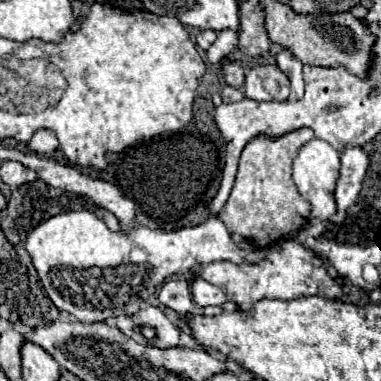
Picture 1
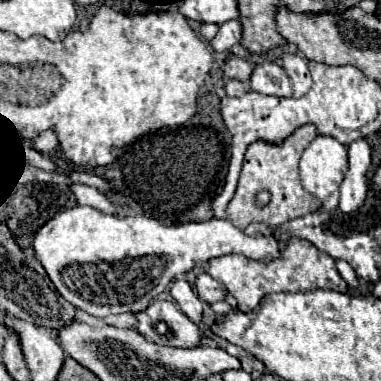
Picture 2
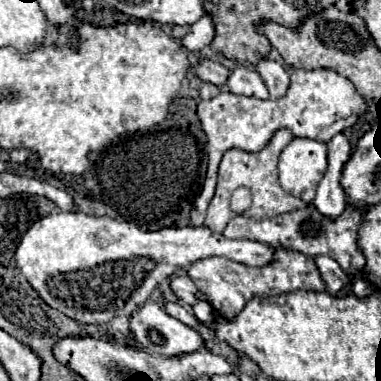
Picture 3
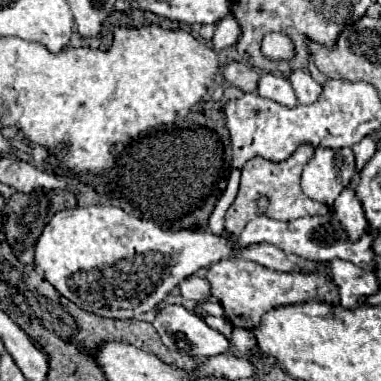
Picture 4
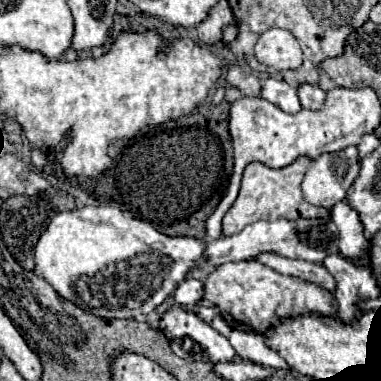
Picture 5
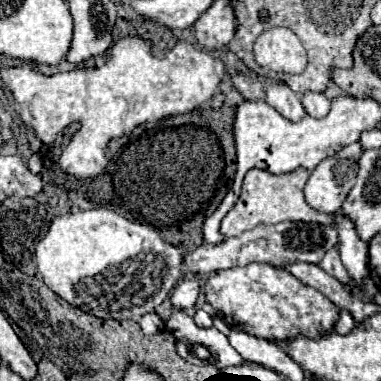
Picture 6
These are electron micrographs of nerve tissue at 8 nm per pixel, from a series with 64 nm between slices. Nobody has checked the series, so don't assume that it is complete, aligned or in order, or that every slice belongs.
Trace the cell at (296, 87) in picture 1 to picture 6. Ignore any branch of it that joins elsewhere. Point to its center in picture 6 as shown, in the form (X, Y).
(317, 105)

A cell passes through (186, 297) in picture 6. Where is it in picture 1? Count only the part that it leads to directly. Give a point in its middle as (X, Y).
(205, 294)

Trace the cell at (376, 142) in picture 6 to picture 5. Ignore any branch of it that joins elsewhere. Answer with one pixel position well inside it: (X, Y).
(370, 142)

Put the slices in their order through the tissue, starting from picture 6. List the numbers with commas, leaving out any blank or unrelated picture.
6, 5, 4, 3, 2, 1

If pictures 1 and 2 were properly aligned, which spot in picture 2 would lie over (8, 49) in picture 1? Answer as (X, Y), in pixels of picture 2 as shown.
(11, 44)

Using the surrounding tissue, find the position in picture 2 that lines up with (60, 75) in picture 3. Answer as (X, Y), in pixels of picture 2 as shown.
(86, 69)

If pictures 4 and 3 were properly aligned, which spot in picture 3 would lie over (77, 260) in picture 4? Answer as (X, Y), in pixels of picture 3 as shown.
(58, 266)

